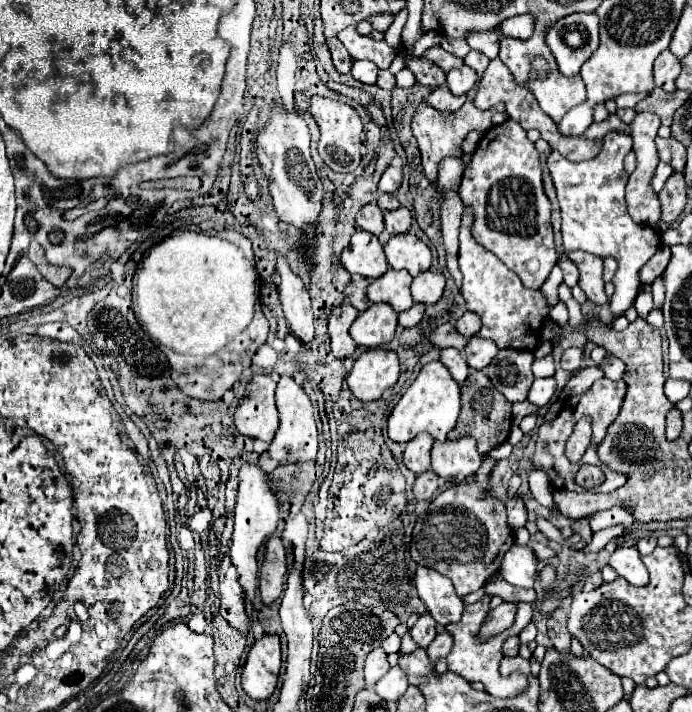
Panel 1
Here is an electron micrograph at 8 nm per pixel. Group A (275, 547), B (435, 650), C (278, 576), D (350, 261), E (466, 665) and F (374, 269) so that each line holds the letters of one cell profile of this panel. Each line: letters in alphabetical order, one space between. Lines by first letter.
A C
B
D F
E

